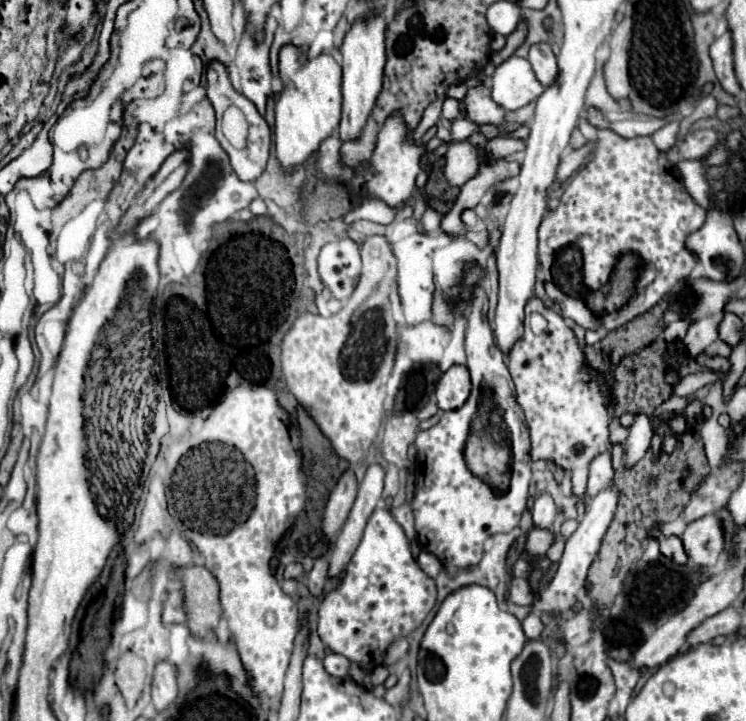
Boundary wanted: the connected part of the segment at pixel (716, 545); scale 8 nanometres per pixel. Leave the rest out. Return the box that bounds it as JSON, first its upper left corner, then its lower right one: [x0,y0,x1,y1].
[681,514,725,566]

